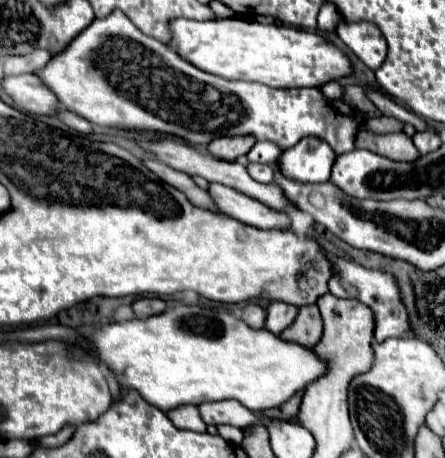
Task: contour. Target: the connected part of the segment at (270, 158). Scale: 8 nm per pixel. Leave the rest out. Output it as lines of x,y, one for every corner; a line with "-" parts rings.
259,142
251,148
251,152
245,156
249,162
261,162
261,164
273,164
281,156
281,148
275,148
271,142

